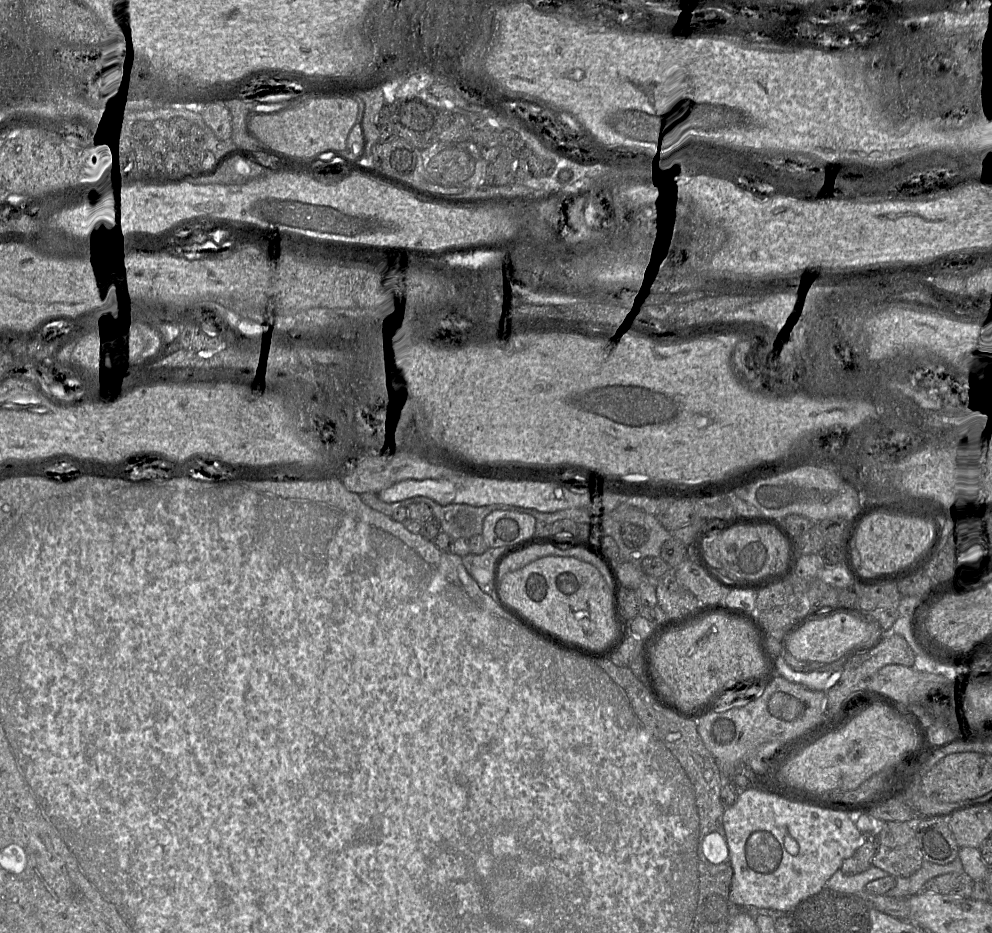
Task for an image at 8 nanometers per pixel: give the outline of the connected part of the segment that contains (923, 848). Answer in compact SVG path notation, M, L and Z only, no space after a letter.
M929 814L914 825L923 861L944 865L958 857L960 847L953 837L948 819Z

